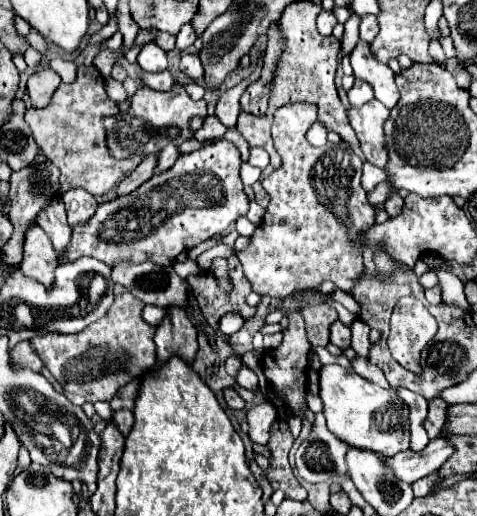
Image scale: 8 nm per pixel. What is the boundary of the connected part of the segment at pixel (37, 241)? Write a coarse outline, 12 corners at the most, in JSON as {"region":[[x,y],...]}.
{"region":[[38,225],[26,233],[22,275],[52,287],[58,255]]}

